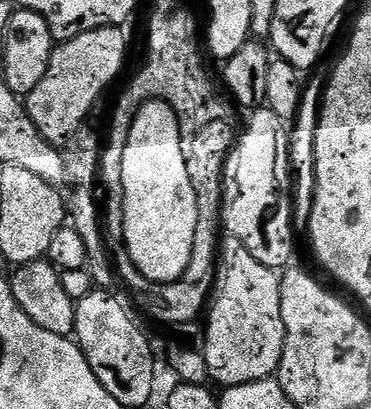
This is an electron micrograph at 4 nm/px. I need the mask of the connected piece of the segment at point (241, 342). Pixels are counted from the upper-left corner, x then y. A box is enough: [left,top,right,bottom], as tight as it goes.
[202,236,284,387]

